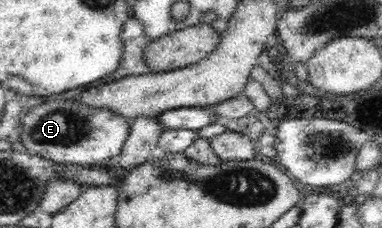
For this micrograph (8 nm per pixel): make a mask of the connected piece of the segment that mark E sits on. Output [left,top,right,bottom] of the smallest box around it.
[19,98,131,166]

